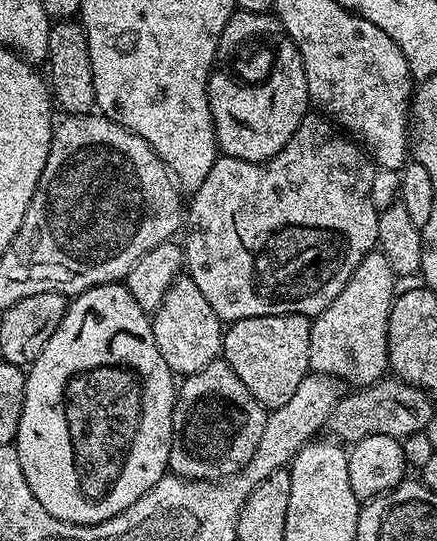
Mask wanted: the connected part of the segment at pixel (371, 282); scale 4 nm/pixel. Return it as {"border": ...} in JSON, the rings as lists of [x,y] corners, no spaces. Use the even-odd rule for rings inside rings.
{"border":[[[370,252],[358,263],[338,299],[312,321],[308,360],[311,372],[334,377],[348,387],[372,385],[389,372],[388,320],[398,293],[396,284],[398,278],[384,253]]]}

